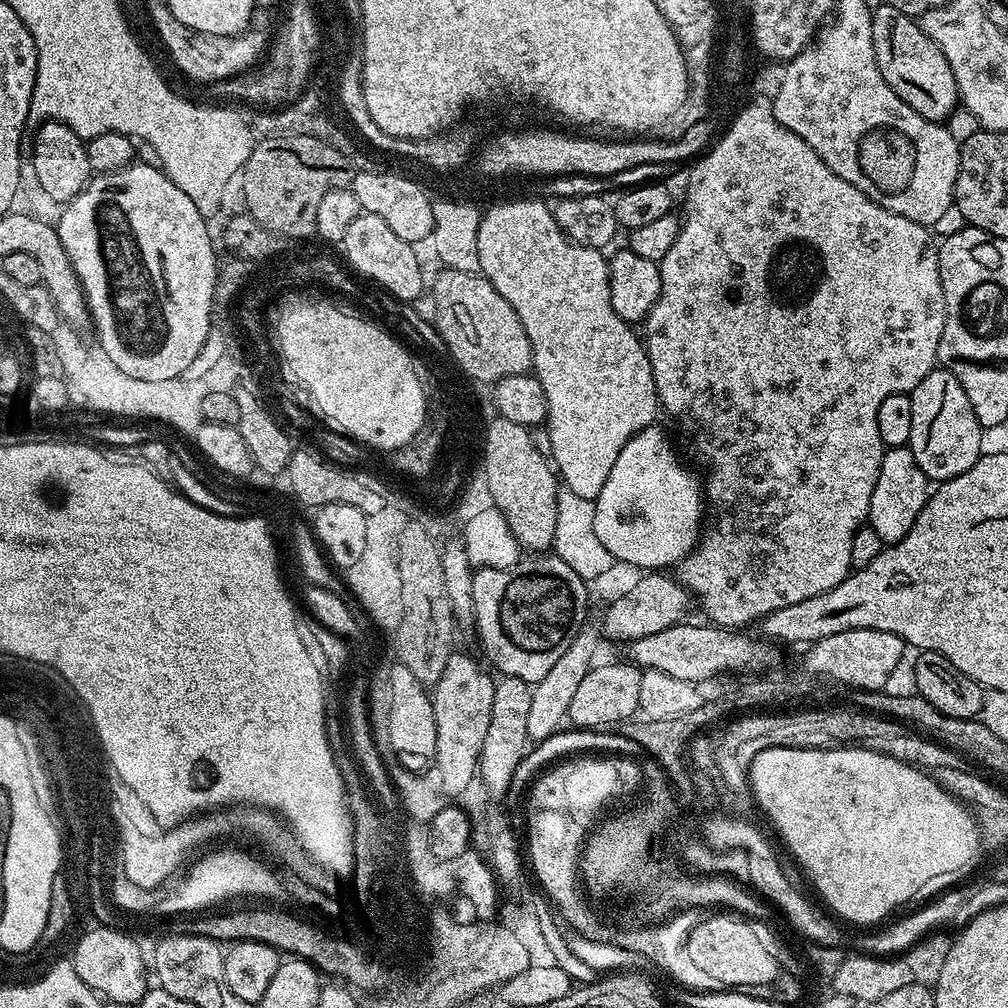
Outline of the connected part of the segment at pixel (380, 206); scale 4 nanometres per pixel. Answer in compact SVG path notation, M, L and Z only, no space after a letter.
M384 170L375 172L360 172L352 180L350 185L354 197L358 198L363 211L370 214L378 214L398 238L402 238L407 244L419 245L419 240L427 241L432 235L432 228L435 226L432 206L433 197L428 197L424 193L425 185L417 182L412 176L399 176L398 174L388 174Z

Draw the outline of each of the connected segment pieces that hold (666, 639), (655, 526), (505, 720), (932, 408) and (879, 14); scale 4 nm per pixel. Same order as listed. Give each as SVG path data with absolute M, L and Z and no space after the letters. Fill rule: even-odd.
M685 622L675 624L658 634L650 634L650 638L638 638L631 641L631 663L641 669L662 671L671 678L701 682L712 680L723 672L750 672L746 674L764 674L779 662L780 656L769 641L755 638L740 630L717 628L711 623L691 624ZM773 648L773 649L772 649Z
M659 426L644 428L626 442L622 454L618 454L618 462L614 462L614 470L610 470L610 478L606 478L606 486L602 486L594 503L594 533L598 541L610 552L613 561L620 563L621 560L632 568L644 568L640 570L668 570L671 564L672 567L679 565L696 549L706 520L701 477L680 464L671 442Z
M503 677L495 688L493 709L489 729L483 742L482 754L478 766L478 778L487 794L494 800L505 796L514 784L514 770L528 748L527 715L530 714L531 685L521 679Z
M933 370L926 374L926 378L922 378L922 382L918 382L918 386L910 395L914 406L914 419L907 447L912 449L914 462L918 462L922 474L927 476L929 481L943 482L970 470L970 466L974 466L974 462L982 455L980 449L982 429L970 406L970 398L966 398L966 390L962 390L958 378L943 370Z
M880 2L872 8L872 37L874 58L878 62L878 70L882 70L882 78L886 78L890 90L894 90L910 110L937 122L947 121L957 111L961 103L960 92L946 55L926 36L913 17Z

